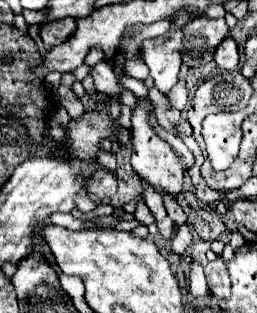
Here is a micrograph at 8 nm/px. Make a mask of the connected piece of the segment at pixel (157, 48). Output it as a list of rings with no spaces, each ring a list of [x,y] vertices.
[[[177,31],[173,39],[165,39],[165,43],[157,43],[157,39],[145,41],[149,43],[149,47],[145,47],[143,61],[149,67],[149,73],[155,79],[155,87],[161,93],[169,93],[179,81],[181,39],[183,39],[183,31]]]

